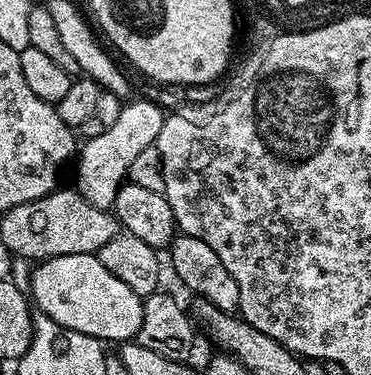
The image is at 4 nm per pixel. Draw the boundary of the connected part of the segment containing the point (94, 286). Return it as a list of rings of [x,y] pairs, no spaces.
[[[63,254],[42,260],[32,269],[28,291],[40,315],[50,316],[67,330],[79,330],[102,342],[129,342],[143,326],[143,297],[115,278],[96,254]]]

